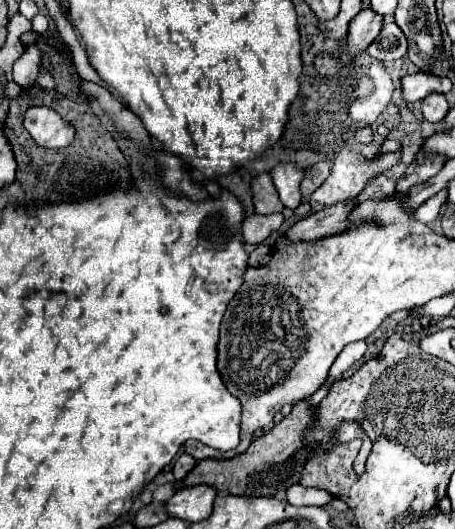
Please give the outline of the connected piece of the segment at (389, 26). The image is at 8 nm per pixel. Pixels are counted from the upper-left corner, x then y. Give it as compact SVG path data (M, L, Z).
M390 21L382 27L382 31L374 39L374 43L366 49L366 53L378 61L392 61L392 59L402 59L406 55L406 49L408 49L406 37L396 27L396 23Z

